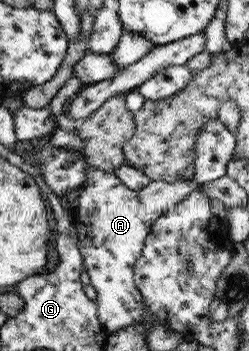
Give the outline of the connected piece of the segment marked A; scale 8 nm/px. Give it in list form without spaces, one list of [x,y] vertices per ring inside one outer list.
[[[87,164],[87,180],[83,182],[78,188],[81,189],[79,192],[79,206],[77,206],[77,211],[75,211],[75,221],[78,222],[79,229],[79,246],[82,249],[83,257],[86,258],[86,270],[91,278],[91,283],[89,285],[90,290],[94,293],[96,298],[96,304],[99,306],[99,319],[107,326],[107,331],[117,331],[125,328],[126,326],[132,325],[137,321],[143,322],[143,295],[141,291],[138,290],[137,283],[134,279],[134,267],[137,265],[138,258],[142,256],[142,249],[146,246],[146,238],[150,234],[151,228],[153,228],[153,224],[158,220],[159,217],[162,216],[163,213],[166,213],[168,210],[171,210],[179,204],[179,202],[183,201],[183,199],[187,196],[190,196],[191,193],[197,189],[199,184],[195,182],[193,179],[191,180],[178,180],[175,182],[165,182],[165,181],[151,181],[145,188],[141,188],[141,190],[131,190],[131,188],[127,188],[125,184],[121,183],[116,174],[114,172],[107,172],[107,170],[97,170],[97,168],[93,168],[91,164]]]

